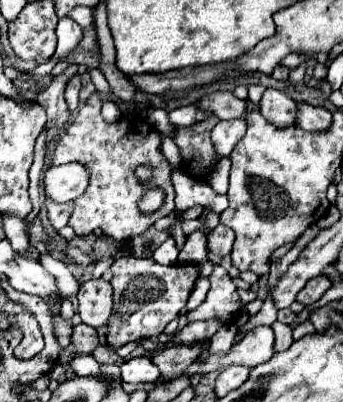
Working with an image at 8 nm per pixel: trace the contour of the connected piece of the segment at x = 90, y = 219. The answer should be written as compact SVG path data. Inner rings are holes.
M91 93L67 131L59 135L55 153L51 157L51 165L73 161L89 169L89 185L85 193L75 199L75 209L67 223L69 227L73 227L77 237L91 235L95 229L101 229L103 235L125 241L129 237L145 233L157 219L173 213L173 169L161 153L161 133L153 129L153 125L149 125L143 115L123 115L119 121L107 123L101 115L101 99L97 97L97 93ZM139 165L149 165L153 169L153 177L149 181L137 181L135 169ZM149 187L161 187L167 193L165 205L151 215L141 215L137 203L143 191Z

